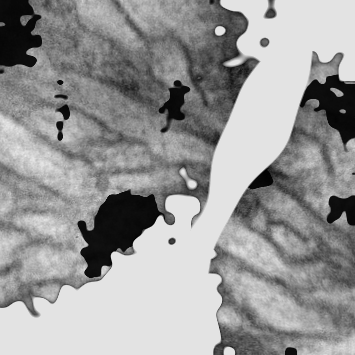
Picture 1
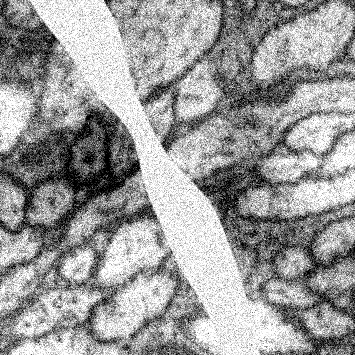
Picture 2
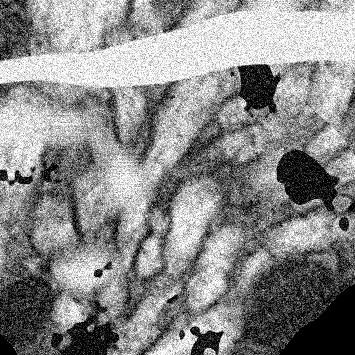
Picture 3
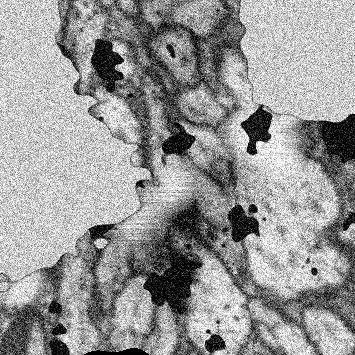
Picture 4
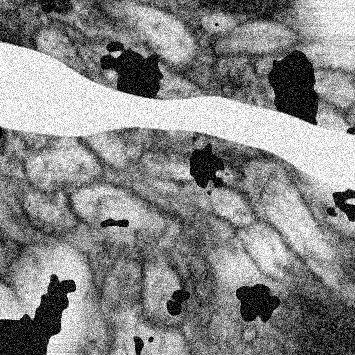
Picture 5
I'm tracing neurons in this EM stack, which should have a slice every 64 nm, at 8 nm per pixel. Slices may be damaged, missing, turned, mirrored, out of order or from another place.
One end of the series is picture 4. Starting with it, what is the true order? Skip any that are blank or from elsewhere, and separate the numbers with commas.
4, 2, 3, 1, 5

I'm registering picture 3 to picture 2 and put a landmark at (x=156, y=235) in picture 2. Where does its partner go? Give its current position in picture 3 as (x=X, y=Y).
(x=208, y=175)

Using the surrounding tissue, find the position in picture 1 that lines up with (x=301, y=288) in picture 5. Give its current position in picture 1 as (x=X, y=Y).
(x=31, y=104)

